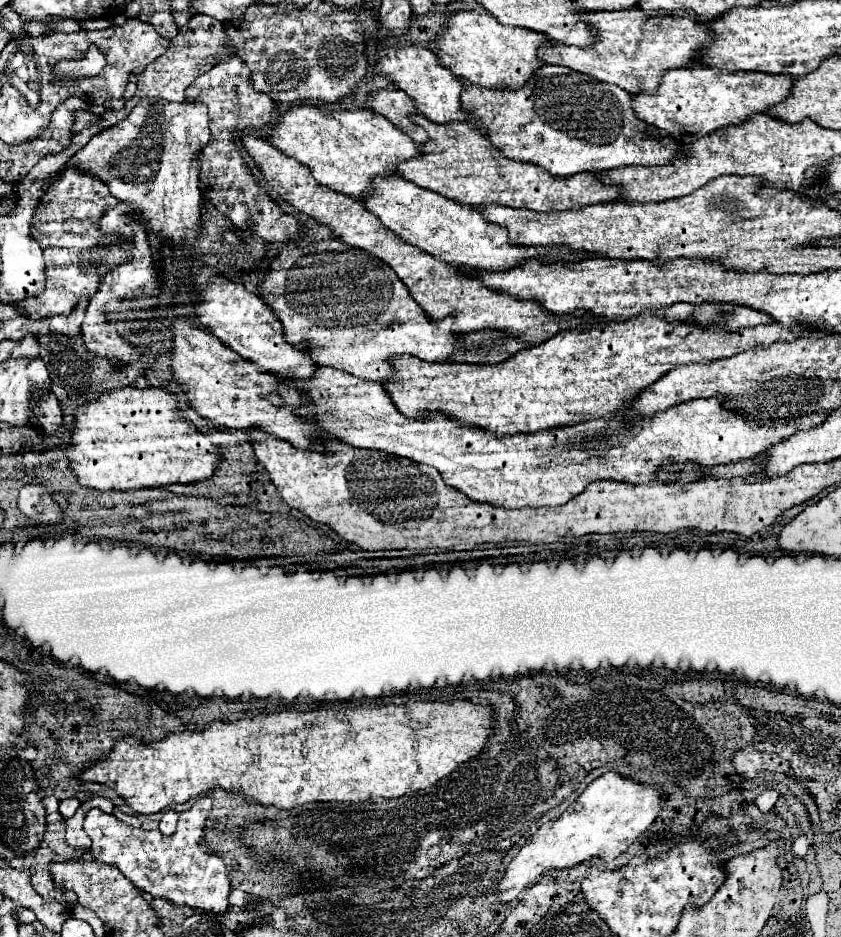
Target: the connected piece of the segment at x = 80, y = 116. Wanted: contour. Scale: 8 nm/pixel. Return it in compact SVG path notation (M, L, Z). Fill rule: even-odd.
M75 111L73 113L73 127L71 127L71 133L79 133L81 129L89 127L89 125L95 125L99 123L99 117L89 113L89 111Z

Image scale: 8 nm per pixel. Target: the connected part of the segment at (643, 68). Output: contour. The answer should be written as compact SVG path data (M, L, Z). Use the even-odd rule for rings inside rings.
M629 9L629 11L591 11L581 17L593 29L595 41L593 45L581 47L567 47L561 43L547 43L537 53L543 63L547 65L563 65L575 69L579 73L591 75L597 81L613 83L625 89L631 95L657 91L657 85L665 71L681 69L681 67L695 67L693 53L701 49L705 43L711 41L703 23L697 23L693 13L683 11L643 11L643 9Z

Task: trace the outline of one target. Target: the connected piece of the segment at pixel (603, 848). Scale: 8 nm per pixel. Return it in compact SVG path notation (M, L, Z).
M615 771L601 775L597 781L589 783L589 787L557 821L541 825L539 831L521 847L497 883L499 901L509 903L517 899L519 893L529 887L529 883L537 881L551 869L575 867L591 857L613 861L617 855L625 853L627 847L655 821L661 807L663 797L659 789L637 785Z

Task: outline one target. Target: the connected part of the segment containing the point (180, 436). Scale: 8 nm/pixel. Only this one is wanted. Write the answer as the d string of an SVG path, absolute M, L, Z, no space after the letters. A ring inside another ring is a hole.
M153 387L111 389L101 393L99 399L77 407L69 447L65 459L77 481L99 491L205 481L213 475L221 457L209 435L201 435L181 417L175 395Z

